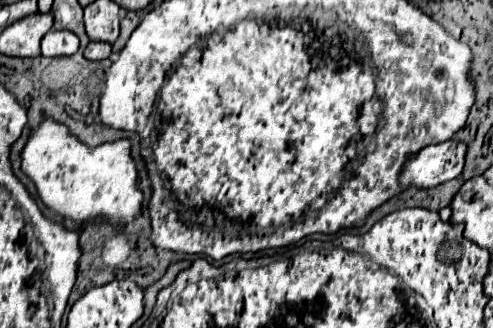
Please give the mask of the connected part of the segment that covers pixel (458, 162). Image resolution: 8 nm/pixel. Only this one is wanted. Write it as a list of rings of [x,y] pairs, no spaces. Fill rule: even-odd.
[[[456,139],[424,147],[424,151],[408,159],[400,181],[406,187],[412,185],[424,189],[436,187],[462,173],[464,157],[466,157],[466,143]]]

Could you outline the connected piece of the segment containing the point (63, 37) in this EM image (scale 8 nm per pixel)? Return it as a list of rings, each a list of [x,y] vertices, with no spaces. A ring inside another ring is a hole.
[[[48,31],[42,39],[42,57],[62,57],[78,51],[78,37],[72,31]]]

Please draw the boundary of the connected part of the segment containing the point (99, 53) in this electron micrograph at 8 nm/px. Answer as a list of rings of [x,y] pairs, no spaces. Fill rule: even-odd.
[[[88,43],[86,51],[84,51],[84,57],[88,61],[102,61],[102,59],[108,59],[110,49],[112,47],[108,43]]]

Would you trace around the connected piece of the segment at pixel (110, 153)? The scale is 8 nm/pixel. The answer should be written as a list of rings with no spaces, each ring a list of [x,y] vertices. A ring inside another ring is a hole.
[[[46,119],[38,129],[32,131],[30,141],[22,151],[22,171],[34,181],[42,201],[62,217],[86,221],[102,215],[110,223],[126,225],[140,213],[142,193],[138,189],[138,175],[130,157],[128,139],[118,139],[114,143],[104,143],[90,149],[70,135],[64,125]],[[50,157],[66,157],[66,167],[70,167],[70,159],[76,159],[76,169],[68,171],[66,175],[54,171],[54,161],[50,165]]]

